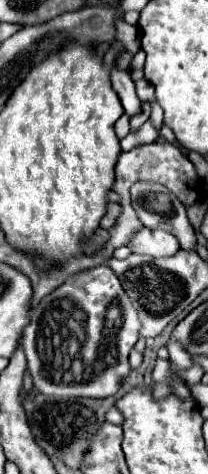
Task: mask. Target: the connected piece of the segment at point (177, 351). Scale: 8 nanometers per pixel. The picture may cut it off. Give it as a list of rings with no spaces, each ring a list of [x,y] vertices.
[[[170,342],[166,348],[168,348],[168,352],[170,352],[170,362],[172,362],[176,368],[180,368],[180,370],[188,370],[188,366],[192,366],[192,358],[190,358],[190,354],[188,354],[180,344]]]

